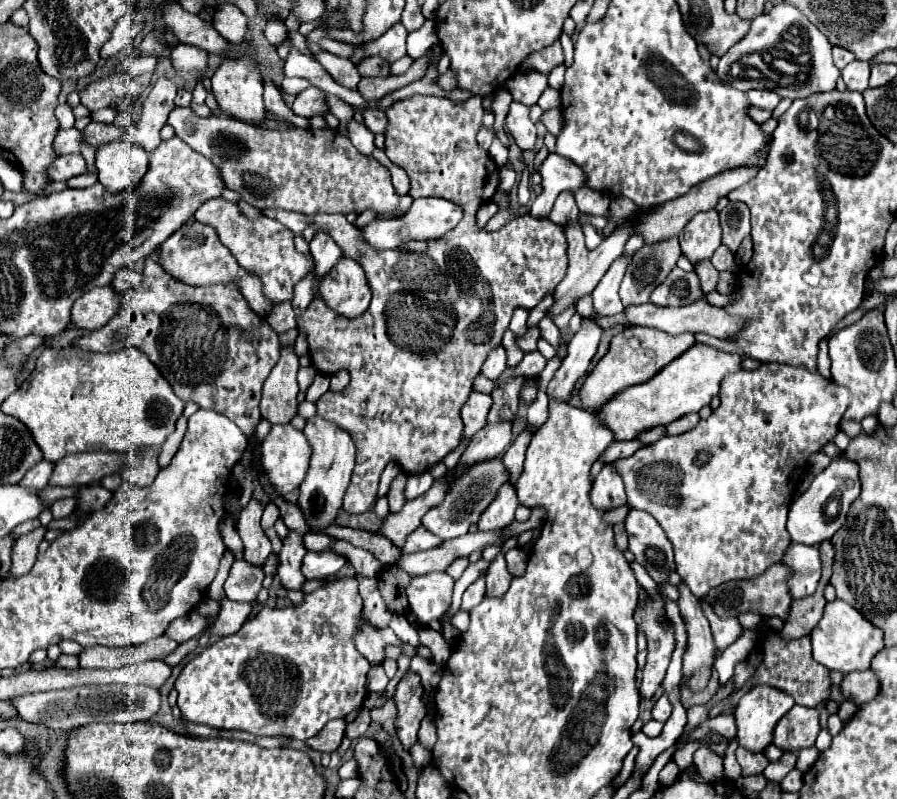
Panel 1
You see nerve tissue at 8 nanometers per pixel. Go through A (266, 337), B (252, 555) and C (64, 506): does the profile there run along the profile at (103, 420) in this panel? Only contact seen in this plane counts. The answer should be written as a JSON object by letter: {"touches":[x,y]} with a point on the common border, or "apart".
{"A":{"touches":[154,366]},"B":"apart","C":"apart"}

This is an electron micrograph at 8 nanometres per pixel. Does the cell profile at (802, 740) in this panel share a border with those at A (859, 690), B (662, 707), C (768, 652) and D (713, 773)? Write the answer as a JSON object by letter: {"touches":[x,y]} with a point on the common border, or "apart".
{"A":"apart","B":"apart","C":{"touches":[806,705]},"D":"apart"}

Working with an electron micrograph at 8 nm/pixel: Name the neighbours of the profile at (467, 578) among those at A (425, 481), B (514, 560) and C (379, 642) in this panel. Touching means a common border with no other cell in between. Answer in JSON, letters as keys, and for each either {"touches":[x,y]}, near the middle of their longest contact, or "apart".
{"A":"apart","B":"apart","C":"apart"}

